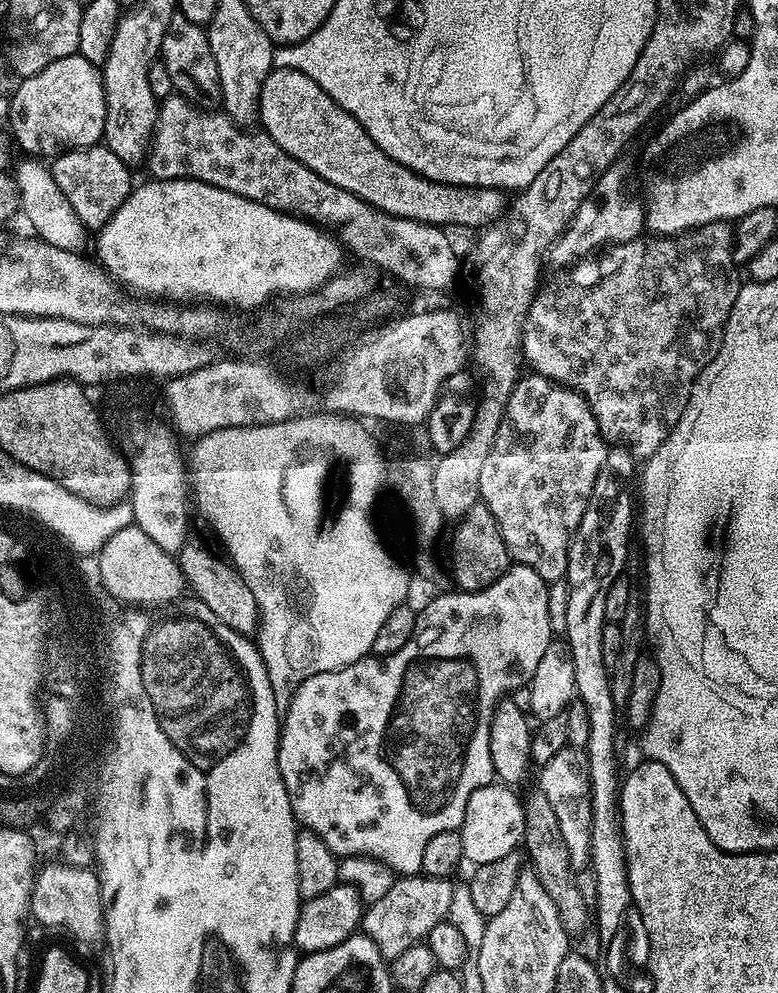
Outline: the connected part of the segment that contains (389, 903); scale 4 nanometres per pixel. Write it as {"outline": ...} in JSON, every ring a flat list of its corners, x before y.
{"outline":[[400,876,393,879,390,891,378,902,367,905,362,917,363,935,369,936,378,946,384,959,391,962,402,954,402,950,410,950,410,946,421,943,438,926,438,922,448,919,450,910,450,894,454,884,451,879,439,876]]}

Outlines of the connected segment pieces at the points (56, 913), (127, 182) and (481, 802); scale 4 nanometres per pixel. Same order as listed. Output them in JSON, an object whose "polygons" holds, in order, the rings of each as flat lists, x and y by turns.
{"polygons":[[[56,862,49,868,41,867,34,889,34,916,42,923,60,920,72,936,84,944,101,943,104,940,104,903,100,901,100,877,91,867,72,868]],[[103,143,60,153,51,161,50,171,54,182,58,182,58,190,66,194,66,202,74,206,74,214,78,214,88,230,104,228,134,189,134,179,128,173,131,172,129,165,124,164,122,158,104,147]],[[493,782,486,786,478,786,474,794,470,794,470,802,466,802,466,814,462,818,458,829,462,838,462,850,464,860,472,863,472,866,479,866,486,862,498,862,498,858,506,858,506,854,517,851,524,843,524,816,523,801,518,795,517,789,503,782]]]}

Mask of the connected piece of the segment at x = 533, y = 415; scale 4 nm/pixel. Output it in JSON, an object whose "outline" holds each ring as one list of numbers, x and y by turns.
{"outline":[[535,374,521,375,520,381,514,386,510,394,510,402,506,402,504,407,504,417,498,426,498,438,494,438,494,450,486,458,486,463,482,469,482,482,480,483,480,498,484,505,494,514,498,522,498,530,502,530,502,538,508,547,508,555,517,564,530,566,534,574,538,574,545,582,562,580,568,574,568,551,572,545,572,537,575,536,578,526,582,522,582,514,586,514,586,506,592,501,594,493,597,491,596,479,600,472,605,471,609,445,600,436,600,427,594,418,584,397,577,392,565,388,561,385,552,383,544,376]]}

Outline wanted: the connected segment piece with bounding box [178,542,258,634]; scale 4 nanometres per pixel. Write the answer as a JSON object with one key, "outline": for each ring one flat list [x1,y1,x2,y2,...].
{"outline":[[185,543,178,554,178,561,187,587,193,588,197,598,201,600,199,603,214,610,216,617,226,622,226,626,230,626,236,632,255,633,258,628,258,613,254,594,250,591,250,586,246,586,242,574,231,559,220,556,215,556,204,544]]}

